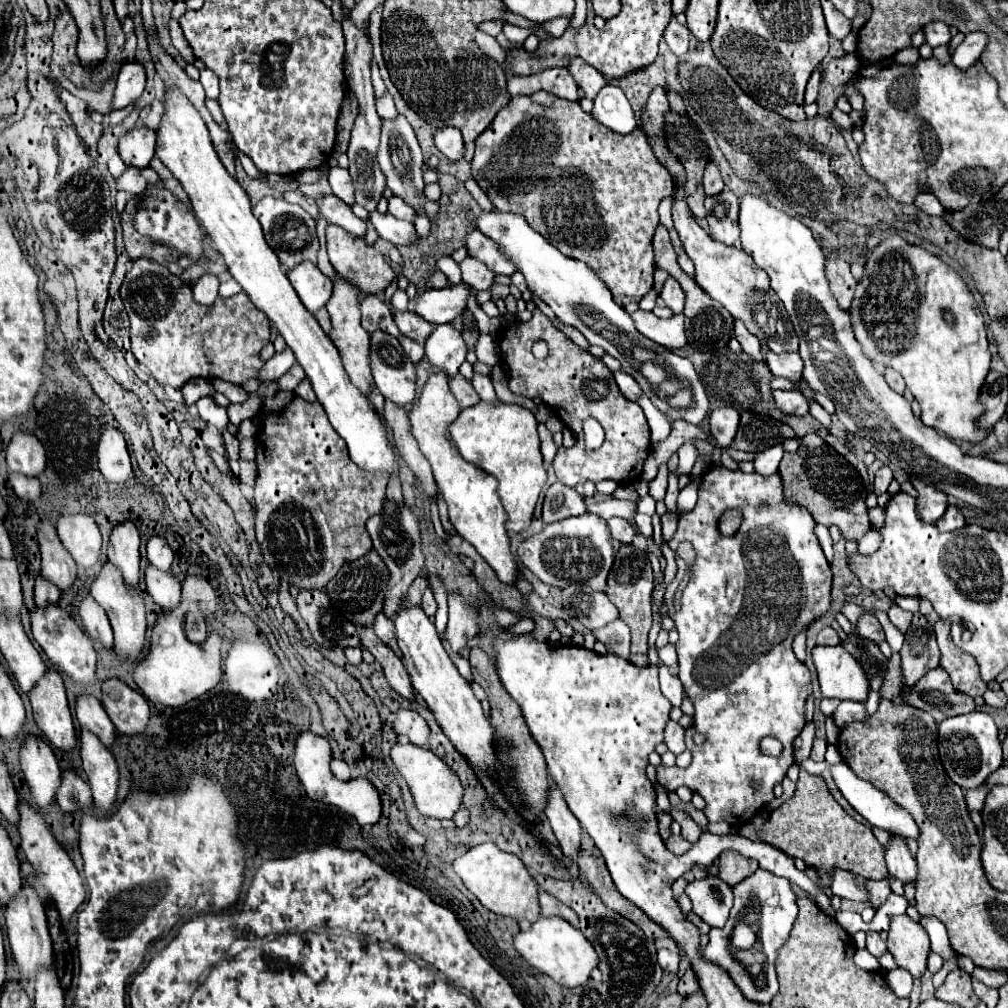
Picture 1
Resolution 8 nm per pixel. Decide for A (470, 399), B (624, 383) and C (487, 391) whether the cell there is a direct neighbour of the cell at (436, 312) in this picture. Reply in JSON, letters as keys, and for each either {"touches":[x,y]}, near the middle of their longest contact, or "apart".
{"A":"apart","B":"apart","C":"apart"}

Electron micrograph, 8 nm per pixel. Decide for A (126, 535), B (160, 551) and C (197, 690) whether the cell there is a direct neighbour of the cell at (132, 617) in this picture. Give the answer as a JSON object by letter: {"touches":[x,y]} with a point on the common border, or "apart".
{"A":{"touches":[121,575]},"B":"apart","C":{"touches":[138,661]}}

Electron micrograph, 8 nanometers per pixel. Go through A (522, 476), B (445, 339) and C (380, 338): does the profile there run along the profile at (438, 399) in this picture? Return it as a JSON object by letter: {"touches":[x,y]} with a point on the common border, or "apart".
{"A":{"touches":[482,470]},"B":{"touches":[444,373]},"C":{"touches":[415,400]}}

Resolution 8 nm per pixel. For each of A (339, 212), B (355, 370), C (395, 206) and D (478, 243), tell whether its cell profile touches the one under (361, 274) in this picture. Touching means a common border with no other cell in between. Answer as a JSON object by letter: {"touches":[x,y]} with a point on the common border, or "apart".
{"A":{"touches":[346,230]},"B":{"touches":[350,282]},"C":"apart","D":"apart"}

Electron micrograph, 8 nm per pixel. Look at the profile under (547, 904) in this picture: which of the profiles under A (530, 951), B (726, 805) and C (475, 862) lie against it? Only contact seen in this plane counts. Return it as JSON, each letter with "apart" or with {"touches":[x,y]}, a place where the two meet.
{"A":{"touches":[560,918]},"B":"apart","C":{"touches":[539,902]}}

